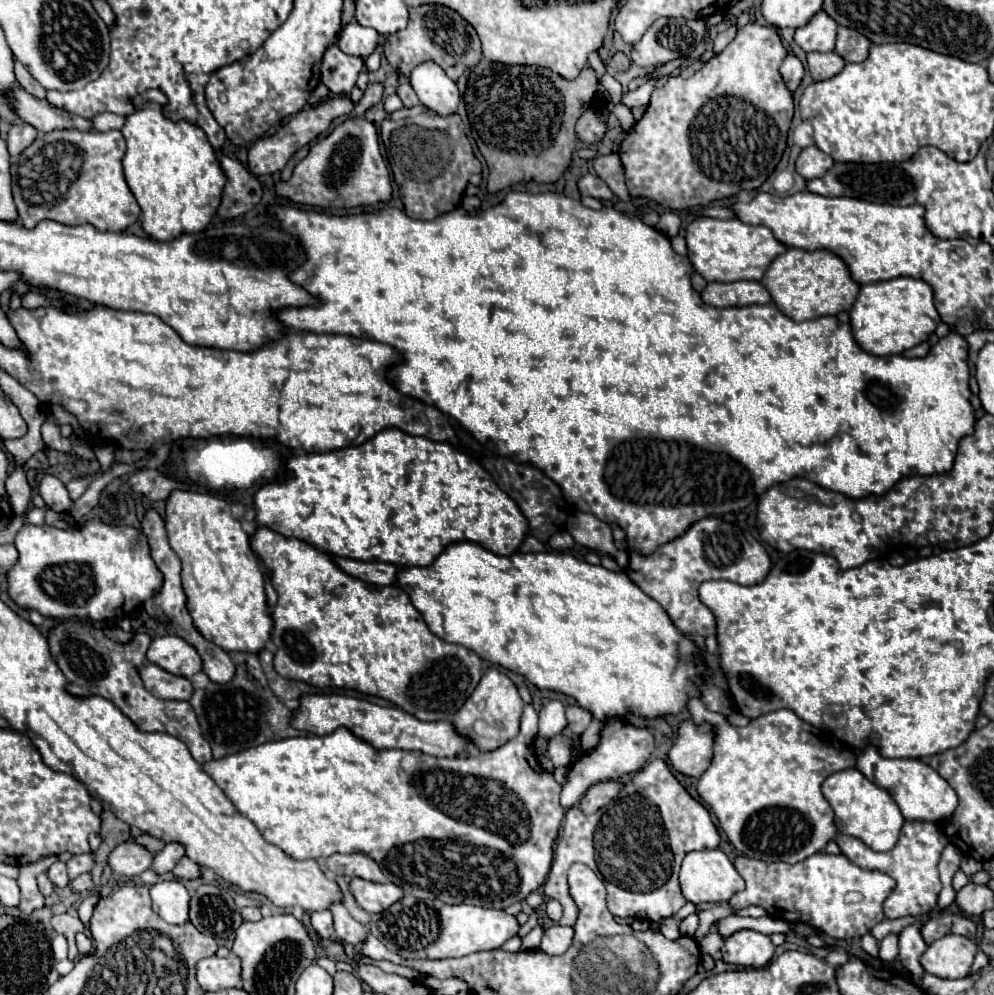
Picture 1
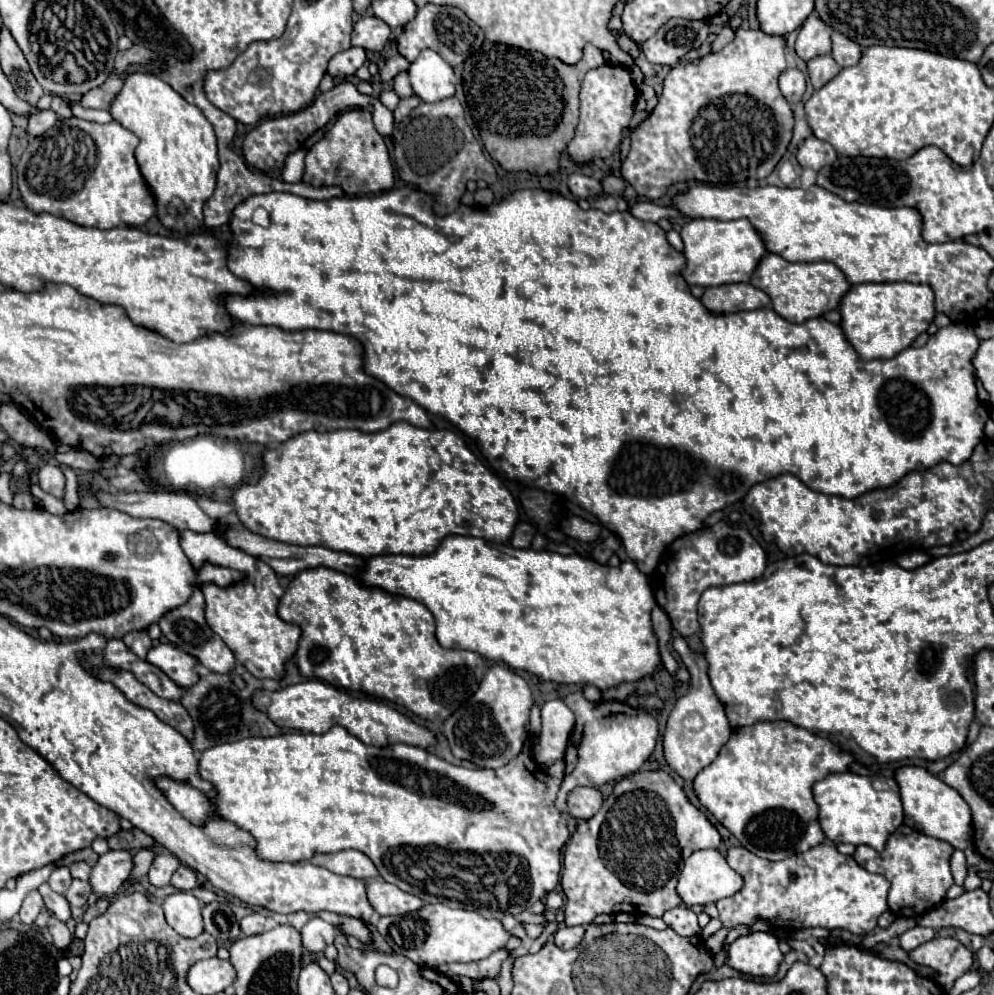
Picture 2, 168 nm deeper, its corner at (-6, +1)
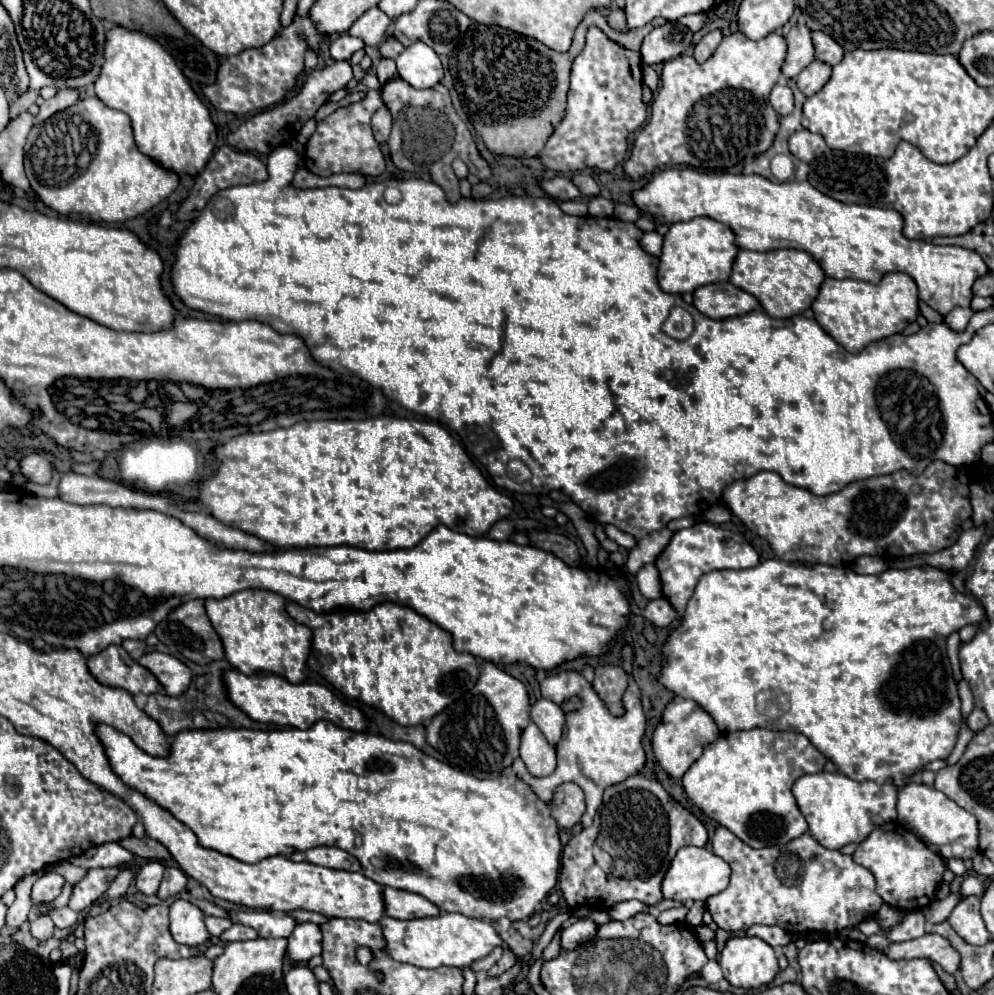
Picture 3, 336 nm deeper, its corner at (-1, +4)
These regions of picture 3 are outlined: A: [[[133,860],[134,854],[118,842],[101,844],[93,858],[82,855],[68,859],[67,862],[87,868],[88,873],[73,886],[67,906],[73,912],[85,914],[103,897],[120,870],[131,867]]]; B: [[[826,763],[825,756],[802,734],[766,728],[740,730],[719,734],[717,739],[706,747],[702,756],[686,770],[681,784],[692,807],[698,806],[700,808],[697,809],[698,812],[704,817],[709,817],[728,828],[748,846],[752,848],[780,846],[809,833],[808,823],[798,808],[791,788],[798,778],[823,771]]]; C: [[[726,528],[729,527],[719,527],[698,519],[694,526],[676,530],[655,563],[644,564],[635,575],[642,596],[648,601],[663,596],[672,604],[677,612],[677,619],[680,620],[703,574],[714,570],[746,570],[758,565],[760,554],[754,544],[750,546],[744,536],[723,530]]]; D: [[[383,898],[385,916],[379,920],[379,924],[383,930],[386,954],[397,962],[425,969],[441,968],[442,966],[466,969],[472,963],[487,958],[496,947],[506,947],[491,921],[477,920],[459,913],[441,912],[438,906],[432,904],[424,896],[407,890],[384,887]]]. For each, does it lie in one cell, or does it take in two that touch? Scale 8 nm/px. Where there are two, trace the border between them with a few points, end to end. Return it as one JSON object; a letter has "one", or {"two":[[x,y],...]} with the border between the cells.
{"A":{"two":[[121,868],[112,866],[88,869]]},"B":"one","C":{"two":[[655,563],[659,573],[662,595]]},"D":{"two":[[441,912],[438,915],[414,917],[411,919],[398,919],[385,915]]}}

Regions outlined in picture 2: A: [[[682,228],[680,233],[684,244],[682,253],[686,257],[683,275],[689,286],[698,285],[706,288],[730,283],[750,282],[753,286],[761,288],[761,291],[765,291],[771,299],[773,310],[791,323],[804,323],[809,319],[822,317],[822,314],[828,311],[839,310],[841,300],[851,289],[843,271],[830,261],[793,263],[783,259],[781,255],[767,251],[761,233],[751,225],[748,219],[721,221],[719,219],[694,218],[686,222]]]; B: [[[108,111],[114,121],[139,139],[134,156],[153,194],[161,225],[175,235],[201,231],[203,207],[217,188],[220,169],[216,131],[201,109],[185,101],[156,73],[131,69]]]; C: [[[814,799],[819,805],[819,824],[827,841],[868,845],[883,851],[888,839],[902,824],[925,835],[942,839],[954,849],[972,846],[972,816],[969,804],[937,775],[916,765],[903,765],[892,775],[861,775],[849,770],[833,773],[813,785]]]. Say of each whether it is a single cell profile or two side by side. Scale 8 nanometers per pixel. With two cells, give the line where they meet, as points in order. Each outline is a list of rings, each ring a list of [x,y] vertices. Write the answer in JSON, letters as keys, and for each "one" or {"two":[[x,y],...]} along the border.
{"A":{"two":[[769,251],[752,272],[750,281]]},"B":"one","C":{"two":[[892,773],[898,787],[904,823]]}}

